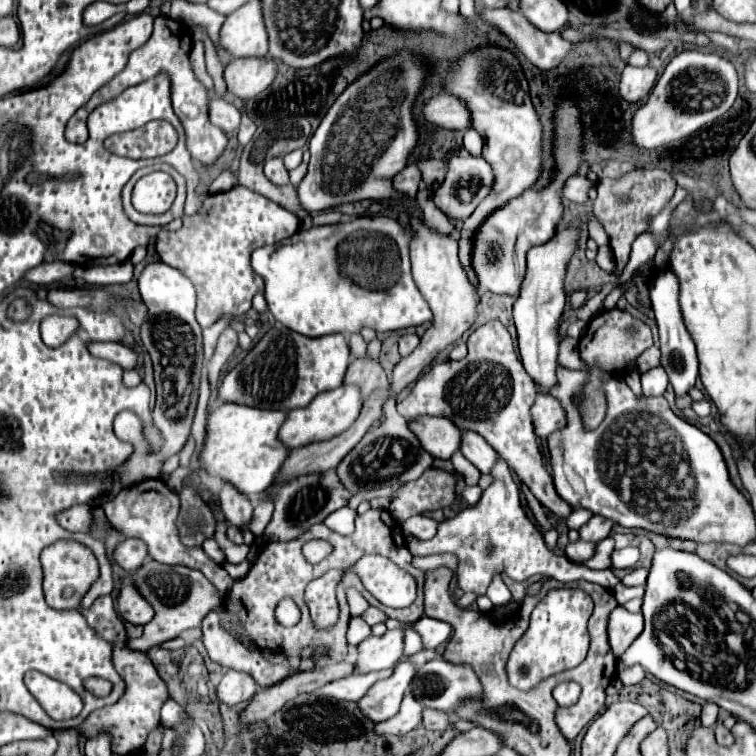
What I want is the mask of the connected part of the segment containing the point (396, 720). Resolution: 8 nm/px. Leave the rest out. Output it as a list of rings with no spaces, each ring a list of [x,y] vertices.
[[[409,689],[403,697],[403,703],[401,703],[401,711],[397,713],[397,717],[391,717],[387,719],[385,723],[381,723],[375,731],[377,733],[385,733],[385,735],[405,735],[409,731],[413,731],[415,727],[421,725],[421,719],[423,719],[423,705],[421,701],[415,697],[413,689]]]

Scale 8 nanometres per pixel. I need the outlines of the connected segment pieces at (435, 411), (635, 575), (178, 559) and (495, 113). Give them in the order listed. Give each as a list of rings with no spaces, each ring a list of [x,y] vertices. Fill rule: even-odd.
[[[489,321],[471,333],[465,359],[431,365],[417,379],[411,393],[397,403],[397,411],[407,419],[419,419],[423,415],[445,417],[461,429],[477,431],[501,455],[501,459],[507,461],[517,479],[525,483],[549,511],[565,519],[571,513],[571,507],[555,493],[551,475],[543,465],[531,419],[535,397],[537,393],[515,353],[507,327],[501,321]]]
[[[633,569],[629,575],[625,575],[621,581],[625,585],[645,585],[647,579],[647,569]]]
[[[149,479],[149,481],[141,481],[133,487],[125,487],[117,493],[117,497],[109,499],[103,503],[103,511],[107,513],[109,523],[121,531],[125,537],[137,537],[141,541],[147,543],[149,547],[149,557],[159,561],[159,563],[167,563],[167,565],[187,565],[187,567],[195,567],[201,569],[203,575],[217,587],[217,591],[221,595],[227,595],[229,587],[233,585],[233,579],[229,579],[227,571],[217,565],[205,551],[203,547],[185,547],[179,539],[179,529],[177,529],[177,515],[179,515],[179,495],[175,491],[171,491],[161,479]]]
[[[485,47],[485,49],[477,49],[473,53],[467,53],[459,59],[457,63],[457,69],[455,73],[451,75],[451,85],[449,85],[449,93],[455,93],[455,95],[461,95],[465,99],[465,103],[469,103],[469,109],[473,111],[473,129],[477,129],[483,139],[485,139],[485,145],[483,145],[483,157],[487,163],[491,163],[493,167],[493,173],[495,173],[495,179],[497,179],[497,185],[493,185],[493,191],[489,195],[489,199],[481,201],[481,205],[477,207],[477,211],[473,211],[473,215],[463,223],[463,231],[461,231],[461,241],[459,241],[459,251],[461,251],[461,263],[463,267],[467,269],[471,281],[477,285],[477,281],[473,279],[473,271],[471,267],[467,265],[469,261],[469,239],[473,237],[473,231],[485,221],[485,217],[495,211],[497,207],[505,205],[511,197],[517,197],[521,195],[525,189],[533,187],[535,181],[541,177],[541,171],[543,171],[543,125],[539,121],[539,115],[531,103],[531,97],[529,97],[529,87],[527,87],[527,79],[521,71],[521,65],[519,61],[515,59],[513,53],[509,51],[503,51],[503,49],[497,49],[497,47]]]

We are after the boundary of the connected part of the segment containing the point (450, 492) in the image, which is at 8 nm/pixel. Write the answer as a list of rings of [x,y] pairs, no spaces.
[[[431,467],[417,481],[401,485],[391,495],[389,513],[395,521],[403,523],[411,515],[451,507],[455,499],[455,477]]]

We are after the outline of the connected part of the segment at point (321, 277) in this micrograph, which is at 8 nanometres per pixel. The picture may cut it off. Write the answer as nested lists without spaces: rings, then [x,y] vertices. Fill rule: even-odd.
[[[359,217],[351,223],[301,229],[297,231],[297,235],[285,239],[285,243],[257,249],[251,257],[251,265],[265,279],[265,299],[271,315],[287,329],[305,337],[323,337],[329,333],[357,333],[363,327],[373,327],[379,333],[385,333],[431,323],[433,319],[429,303],[425,301],[411,277],[411,239],[411,229],[401,227],[389,217]],[[333,247],[337,247],[337,253],[345,253],[337,257],[341,275],[337,275],[337,267],[333,267]]]

